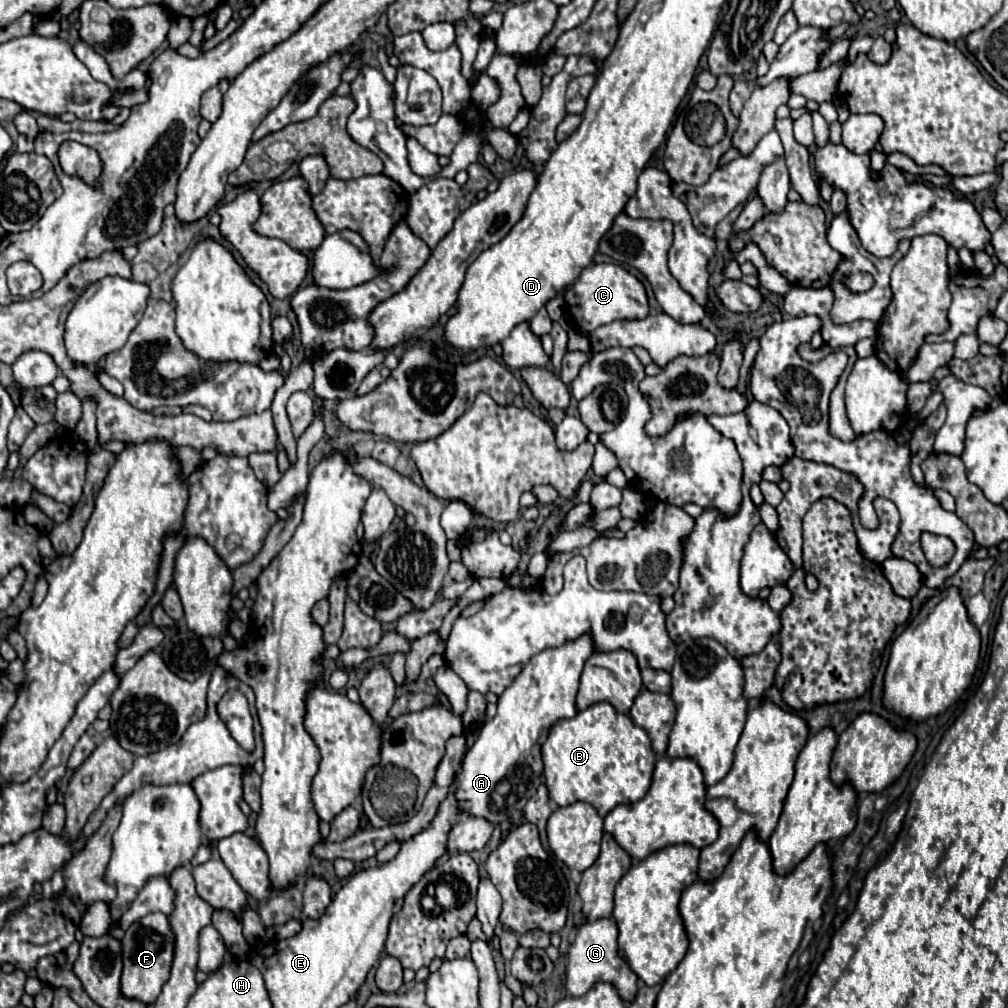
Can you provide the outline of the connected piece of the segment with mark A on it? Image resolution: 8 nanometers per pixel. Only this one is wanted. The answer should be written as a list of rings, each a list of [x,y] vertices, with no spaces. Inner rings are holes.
[[[590,636],[566,642],[560,648],[542,650],[530,658],[518,678],[504,690],[498,698],[496,716],[482,724],[456,778],[454,796],[460,814],[486,818],[500,830],[518,822],[520,810],[542,784],[544,764],[540,758],[540,746],[544,744],[550,726],[562,718],[574,718],[578,712],[578,682],[592,650],[594,644]]]

